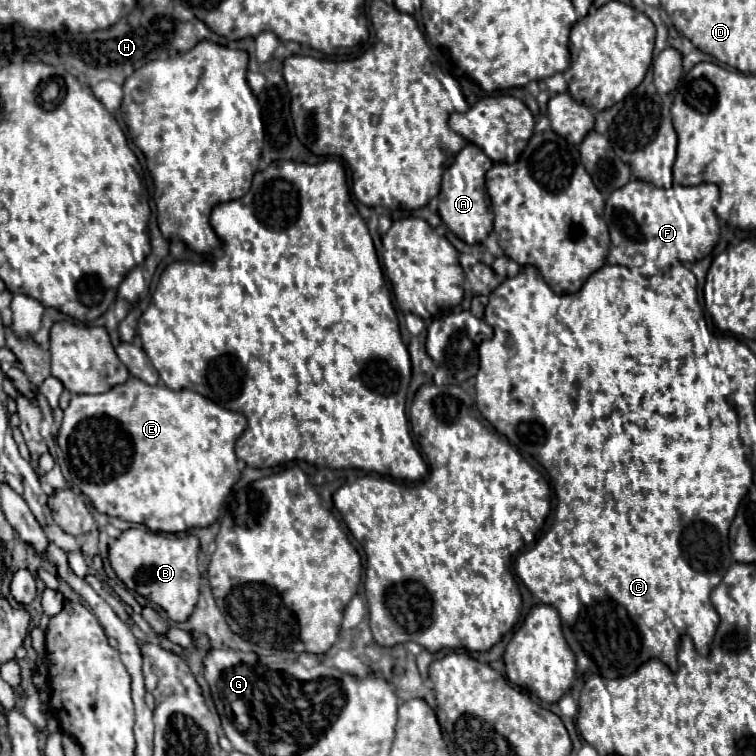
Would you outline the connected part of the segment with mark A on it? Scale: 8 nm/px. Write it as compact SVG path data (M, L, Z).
M467 143L451 163L451 167L443 173L441 181L441 193L439 193L439 215L443 223L465 243L475 245L481 243L489 231L493 229L493 211L487 203L487 191L485 191L485 173L493 161L477 149L477 145Z

